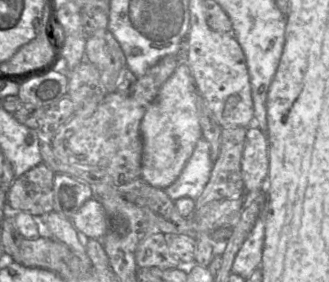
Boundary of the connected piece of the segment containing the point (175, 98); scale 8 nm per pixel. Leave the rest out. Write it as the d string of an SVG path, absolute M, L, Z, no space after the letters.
M180 62L174 73L161 86L142 118L140 124L142 140L141 178L153 187L164 190L175 182L192 156L198 140L202 138L197 109L197 94L197 87L187 63Z

